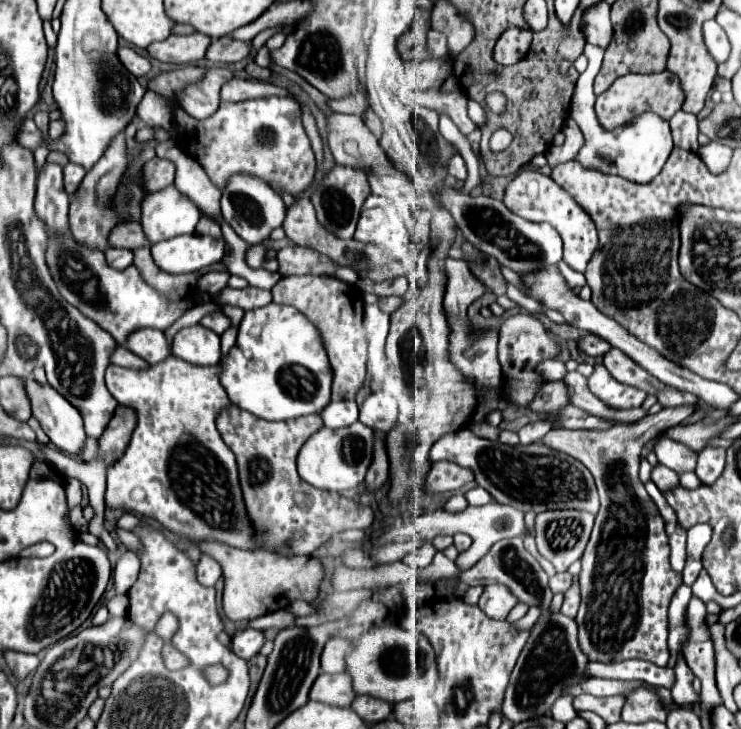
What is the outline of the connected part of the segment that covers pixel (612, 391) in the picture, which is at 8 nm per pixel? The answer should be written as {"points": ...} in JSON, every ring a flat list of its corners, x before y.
{"points":[[595,367,595,373,589,377,589,389,601,397,601,401,613,405,615,409,633,409,633,407,641,407,647,393,637,389,637,387,629,387,629,385,621,385,619,381,615,381,609,371,605,367]]}

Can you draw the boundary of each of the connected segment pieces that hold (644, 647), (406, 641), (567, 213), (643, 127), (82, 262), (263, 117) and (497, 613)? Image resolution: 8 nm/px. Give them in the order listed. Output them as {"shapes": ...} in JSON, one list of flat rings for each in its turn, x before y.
{"shapes":[[[693,405,665,407,657,415,649,415,633,425,615,425,607,431,571,431,571,429,551,429,543,443,563,451,575,459,579,459,595,477,601,509,595,519,595,527,589,539,589,545,581,557,583,571,579,575,581,587,581,607,575,617,577,621,577,641,583,653,587,653,589,661,627,661,627,659,643,659,653,665,667,665,669,649,667,649,667,607,683,583,681,575,671,569,669,563,669,541,665,533,663,519,659,515,657,505,647,495,643,483,639,481,639,461,641,449,647,441,659,437,667,427,679,425,693,413]],[[397,625,373,627,369,633,355,639,345,663,357,695,371,695,377,699,383,695,381,699,389,703,429,697,437,685,437,663,427,637,409,633]],[[533,169,521,171,507,185,503,203,507,205,507,209,517,213,519,217,525,217,527,221,535,221,535,223,547,221,549,225,553,225,563,239,563,259,565,259,565,263,575,271,581,271,581,273,585,271,589,259,593,257,595,249,599,247,595,223,593,223,591,215,585,209,581,209,581,205,577,205,577,201,563,187,559,187,551,177,547,177,539,171,533,171]],[[585,45,585,55,589,59,589,67,585,69,585,73,581,73,575,93,573,93,573,101,571,101,571,117,577,121,585,143,579,149,575,161,581,163,585,169,593,169,599,173,607,173,607,175,617,175,623,179,629,179,633,183,649,183,653,177,657,177,673,149,673,141,671,141,671,129,669,123,661,117,657,117,655,113,643,113,641,117,633,119,629,125,621,125,613,131,605,131,599,123,599,119,595,117,594,105,596,95,591,93,593,89,593,79,595,73,601,69,601,61,603,61,603,51,601,47,595,45]],[[71,231,63,235,47,235,45,261,63,299,77,307,85,317,95,321,101,329,111,333,119,345,125,343,129,333,141,327,155,327,165,331,177,317,193,307,193,299,189,297,183,297,177,303,169,303,161,293,157,293,141,279,137,267,133,265,121,271,109,267,99,249,87,249,73,239]],[[263,97,239,103,221,101,211,117,197,125,175,125,175,131,175,141,199,161,219,189,225,187,233,173,259,177,279,195,299,195,313,183,315,155,301,123,299,103,293,97]],[[495,585,495,587,485,587,483,595,479,599,479,609,491,617,505,621,509,611,519,603,519,599,509,591,507,585]]]}

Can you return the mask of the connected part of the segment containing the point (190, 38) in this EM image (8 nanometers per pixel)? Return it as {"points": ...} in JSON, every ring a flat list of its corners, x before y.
{"points":[[201,33,191,35,169,35,165,41,151,43,147,47,147,53,163,63,177,63,187,65,195,63,205,57,207,47,211,45,211,39]]}

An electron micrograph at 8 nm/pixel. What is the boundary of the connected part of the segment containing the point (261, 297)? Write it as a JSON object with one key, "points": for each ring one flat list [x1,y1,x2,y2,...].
{"points":[[251,285,245,287,245,289,227,287,227,289,221,291,221,301,229,303,229,305,237,305,237,307,249,311,249,309,269,305,273,301,273,295,267,289,257,289,257,287,251,287]]}

